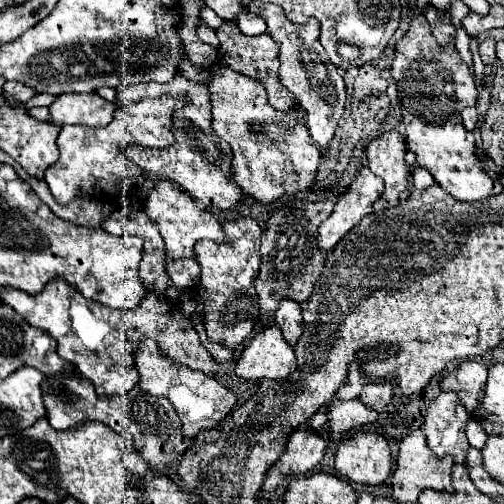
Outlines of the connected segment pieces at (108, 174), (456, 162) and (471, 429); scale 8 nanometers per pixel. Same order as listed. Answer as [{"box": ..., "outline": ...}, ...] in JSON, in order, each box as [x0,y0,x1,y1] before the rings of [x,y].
[{"box":[46,97,184,205],"outline":[[[160,97],[160,99],[144,99],[132,103],[128,107],[120,107],[112,121],[106,127],[82,127],[82,125],[62,125],[58,135],[58,161],[46,171],[46,183],[58,203],[66,205],[78,193],[86,197],[98,197],[106,201],[116,181],[138,179],[142,171],[122,153],[122,145],[138,143],[146,147],[168,147],[174,143],[174,135],[170,131],[172,113],[184,105],[182,99]]]},{"box":[392,13,500,201],"outline":[[[422,13],[416,15],[408,33],[394,47],[392,77],[398,87],[408,151],[416,155],[418,165],[428,169],[436,183],[460,201],[478,201],[500,193],[500,183],[484,173],[474,153],[474,135],[462,125],[460,111],[476,105],[478,91],[470,69],[462,65],[456,41],[438,45],[428,19]]]},{"box":[465,418,488,449],"outline":[[[471,418],[465,428],[465,434],[468,439],[468,443],[472,445],[472,447],[476,447],[476,449],[480,449],[482,445],[485,445],[488,435],[484,429],[482,429],[480,423],[475,419]]]}]

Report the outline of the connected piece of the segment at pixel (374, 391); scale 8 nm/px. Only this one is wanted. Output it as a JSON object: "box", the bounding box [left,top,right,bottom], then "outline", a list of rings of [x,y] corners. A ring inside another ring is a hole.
{"box":[358,383,392,411],"outline":[[[368,383],[362,391],[362,395],[358,397],[364,405],[372,407],[374,411],[382,411],[388,401],[392,399],[392,385],[386,385],[386,383]]]}

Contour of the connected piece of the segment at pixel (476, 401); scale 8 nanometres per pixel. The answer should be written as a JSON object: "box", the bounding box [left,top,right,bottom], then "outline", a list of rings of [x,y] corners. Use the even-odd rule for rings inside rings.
{"box":[440,361,486,411],"outline":[[[464,361],[460,363],[450,375],[446,375],[440,381],[442,391],[454,391],[462,405],[472,411],[474,407],[480,405],[484,387],[486,387],[486,365],[476,363],[476,361]]]}

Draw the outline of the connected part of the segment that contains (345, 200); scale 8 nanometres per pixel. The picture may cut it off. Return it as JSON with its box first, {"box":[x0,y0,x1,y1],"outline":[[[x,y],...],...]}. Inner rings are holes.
{"box":[318,165,384,249],"outline":[[[366,165],[360,169],[350,193],[342,195],[334,205],[332,215],[318,227],[320,249],[334,249],[334,245],[356,225],[364,215],[374,211],[374,203],[384,191],[382,179],[378,179]]]}

